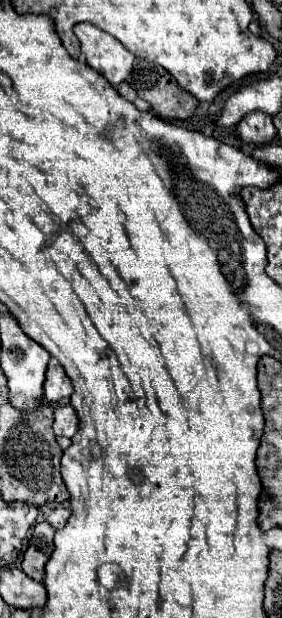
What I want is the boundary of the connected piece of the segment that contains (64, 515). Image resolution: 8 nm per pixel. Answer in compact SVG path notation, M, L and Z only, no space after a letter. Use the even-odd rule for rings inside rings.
M55 507L53 511L49 511L47 521L53 525L53 529L63 529L67 519L69 519L69 515L71 515L71 511L67 507Z

